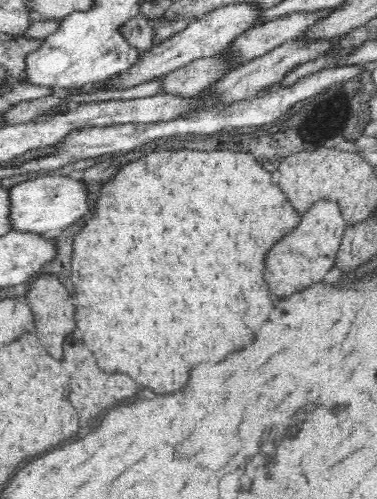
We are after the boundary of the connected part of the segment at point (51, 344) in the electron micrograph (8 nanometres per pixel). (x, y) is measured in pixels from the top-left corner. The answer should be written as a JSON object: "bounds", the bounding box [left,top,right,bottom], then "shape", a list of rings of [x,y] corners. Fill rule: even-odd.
{"bounds":[26,273,75,360],"shape":[[[41,273],[26,292],[26,300],[33,311],[34,332],[39,337],[41,344],[45,346],[45,350],[53,358],[59,360],[63,354],[63,338],[69,332],[73,332],[73,326],[75,326],[75,308],[69,302],[69,292],[57,277],[51,276],[50,273]]]}

